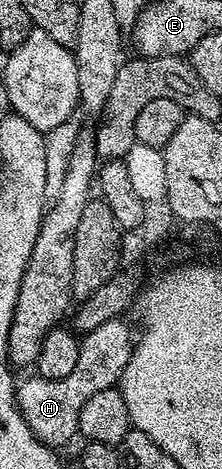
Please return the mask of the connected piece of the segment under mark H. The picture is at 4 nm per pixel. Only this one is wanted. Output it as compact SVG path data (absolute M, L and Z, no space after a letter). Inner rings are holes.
M120 317L107 320L94 331L87 331L81 338L81 351L75 369L63 380L47 380L32 376L17 387L17 407L31 432L50 448L65 446L74 437L78 437L79 412L83 404L95 396L95 392L114 389L120 383L123 372L133 355L135 334L129 331L127 323Z

